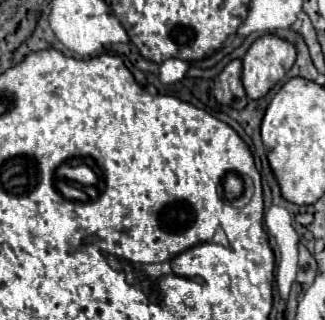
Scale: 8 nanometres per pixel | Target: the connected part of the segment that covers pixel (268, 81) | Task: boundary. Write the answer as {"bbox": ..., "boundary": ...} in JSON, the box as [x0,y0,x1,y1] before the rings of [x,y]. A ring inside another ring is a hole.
{"bbox":[243,37,297,99],"boundary":[[[259,37],[243,57],[243,87],[249,99],[265,97],[291,69],[297,51],[291,43],[275,37]]]}

